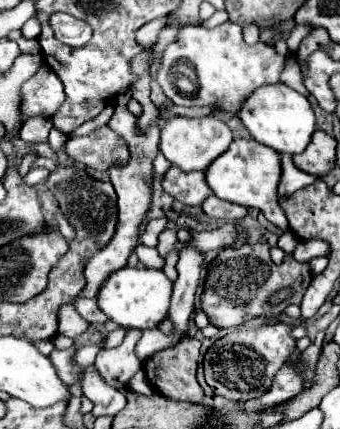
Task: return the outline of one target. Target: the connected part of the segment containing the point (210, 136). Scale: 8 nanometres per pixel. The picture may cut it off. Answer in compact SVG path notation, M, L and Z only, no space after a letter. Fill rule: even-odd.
M168 116L166 124L160 130L160 152L178 168L190 170L206 170L208 164L226 152L232 142L232 130L218 116L204 118L186 118L186 116Z

